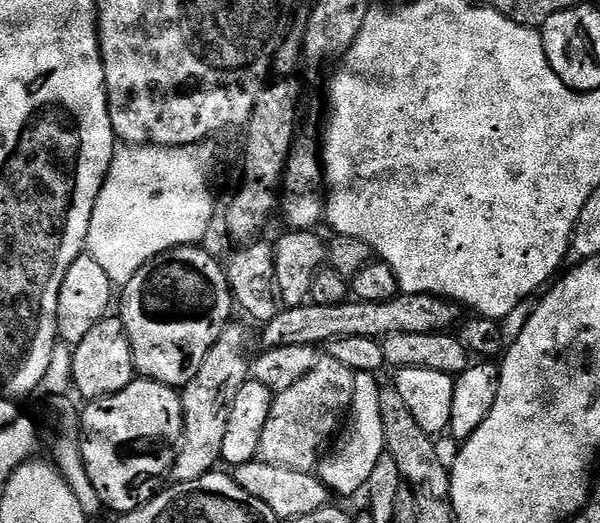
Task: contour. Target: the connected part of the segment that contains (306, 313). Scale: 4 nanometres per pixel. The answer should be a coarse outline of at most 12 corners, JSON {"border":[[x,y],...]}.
{"border":[[439,295],[279,309],[261,346],[317,348],[340,337],[449,332]]}

